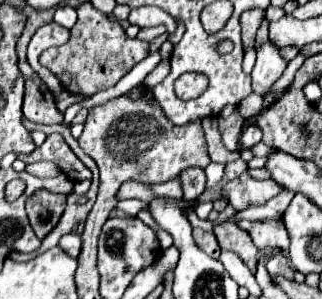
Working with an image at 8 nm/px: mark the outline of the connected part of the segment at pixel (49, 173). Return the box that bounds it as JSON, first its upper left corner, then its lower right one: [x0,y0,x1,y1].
[25,163,61,177]

